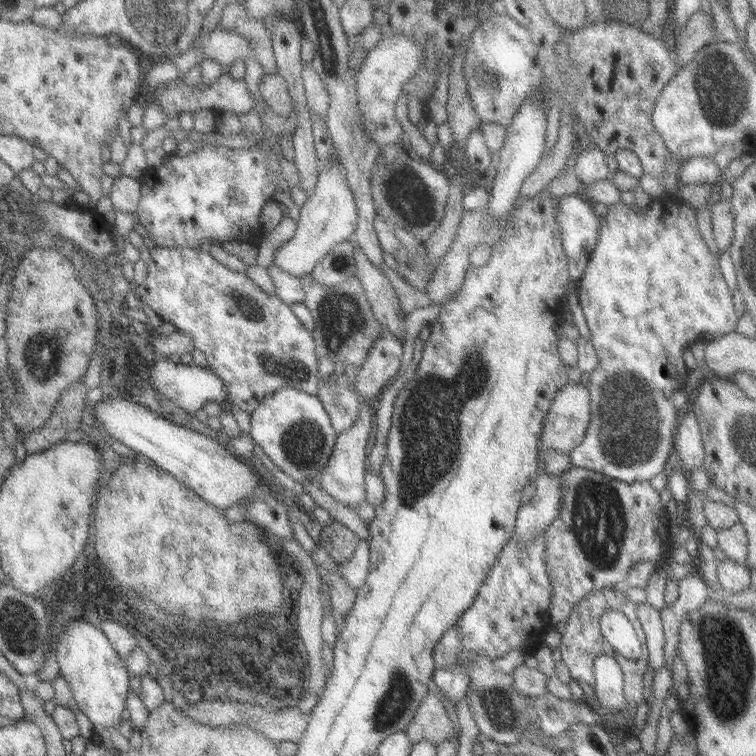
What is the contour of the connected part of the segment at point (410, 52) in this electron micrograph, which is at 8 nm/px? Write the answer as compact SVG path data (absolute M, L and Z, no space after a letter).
M390 32L381 35L380 39L364 54L361 64L353 72L359 123L363 127L364 135L370 142L374 142L379 150L392 145L404 146L404 133L397 122L394 108L403 84L416 73L421 59L423 59L423 48L416 44L412 36Z

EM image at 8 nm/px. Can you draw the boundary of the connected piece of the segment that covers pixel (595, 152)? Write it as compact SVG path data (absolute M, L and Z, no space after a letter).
M595 146L590 149L587 147L580 148L572 166L577 180L581 184L591 184L598 180L608 179L611 172L608 170L605 158L604 152Z

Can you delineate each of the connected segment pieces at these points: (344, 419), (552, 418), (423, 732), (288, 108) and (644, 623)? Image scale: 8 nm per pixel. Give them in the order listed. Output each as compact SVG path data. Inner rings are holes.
M330 374L324 380L319 378L316 398L327 413L331 428L338 434L349 428L360 411L359 398L351 388L345 375Z
M565 385L557 391L556 396L551 400L548 410L541 423L541 434L538 455L547 451L568 454L582 441L586 426L590 419L590 402L587 388L577 385Z
M429 691L425 693L425 696L420 700L413 718L408 722L408 725L403 731L407 735L409 744L411 745L424 740L431 744L431 746L436 747L442 740L449 739L454 735L452 726L452 713L447 712L438 695Z
M278 72L275 74L263 74L259 81L258 90L264 104L273 114L287 119L292 111L291 99L289 98L284 80Z
M642 604L636 606L635 615L644 634L647 654L645 664L654 672L664 664L662 653L664 638L660 614L648 605Z

